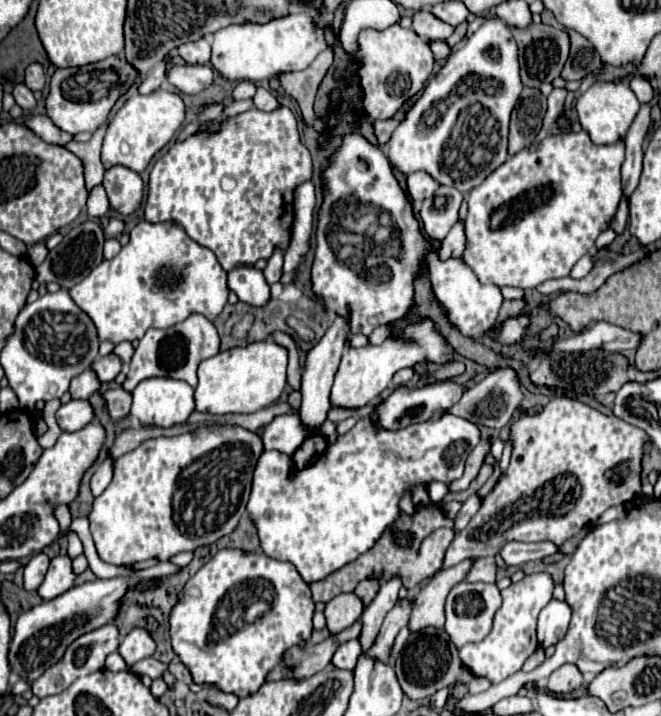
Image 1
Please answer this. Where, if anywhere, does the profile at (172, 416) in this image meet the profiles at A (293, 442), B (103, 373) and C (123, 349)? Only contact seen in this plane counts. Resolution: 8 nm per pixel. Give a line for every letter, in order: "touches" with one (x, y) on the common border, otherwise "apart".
A: apart
B: apart
C: apart

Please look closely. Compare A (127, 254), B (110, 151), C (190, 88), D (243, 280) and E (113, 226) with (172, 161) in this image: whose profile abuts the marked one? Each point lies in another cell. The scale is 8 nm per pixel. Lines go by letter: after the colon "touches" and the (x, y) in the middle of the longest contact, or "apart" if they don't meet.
A: touches (190, 238)
B: touches (162, 151)
C: apart
D: touches (240, 265)
E: apart

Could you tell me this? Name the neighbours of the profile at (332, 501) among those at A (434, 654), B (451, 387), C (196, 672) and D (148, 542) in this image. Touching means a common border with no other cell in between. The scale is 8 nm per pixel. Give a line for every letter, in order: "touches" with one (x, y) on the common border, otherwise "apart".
A: apart
B: touches (409, 424)
C: touches (285, 561)
D: touches (252, 480)

